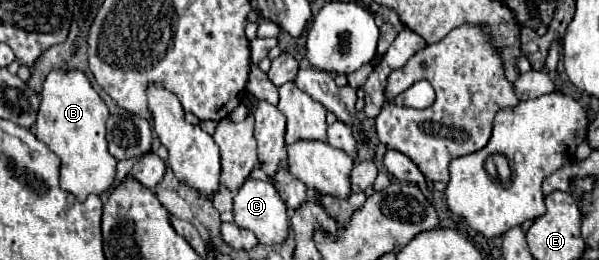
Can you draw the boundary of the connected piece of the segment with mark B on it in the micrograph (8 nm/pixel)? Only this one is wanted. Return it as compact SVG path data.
M53 70L41 92L41 108L35 122L35 136L47 144L47 148L61 158L61 188L71 192L79 202L87 196L103 196L113 188L117 160L107 152L105 122L109 110L101 96L93 90L83 72Z

